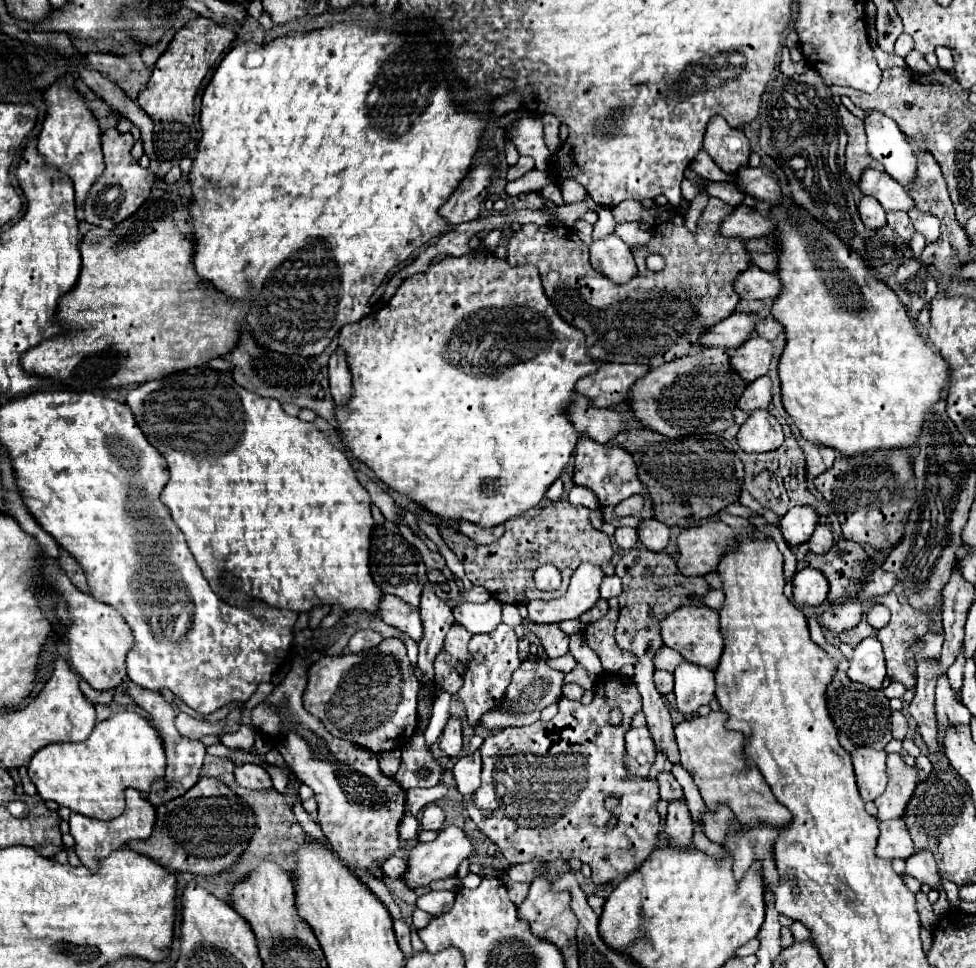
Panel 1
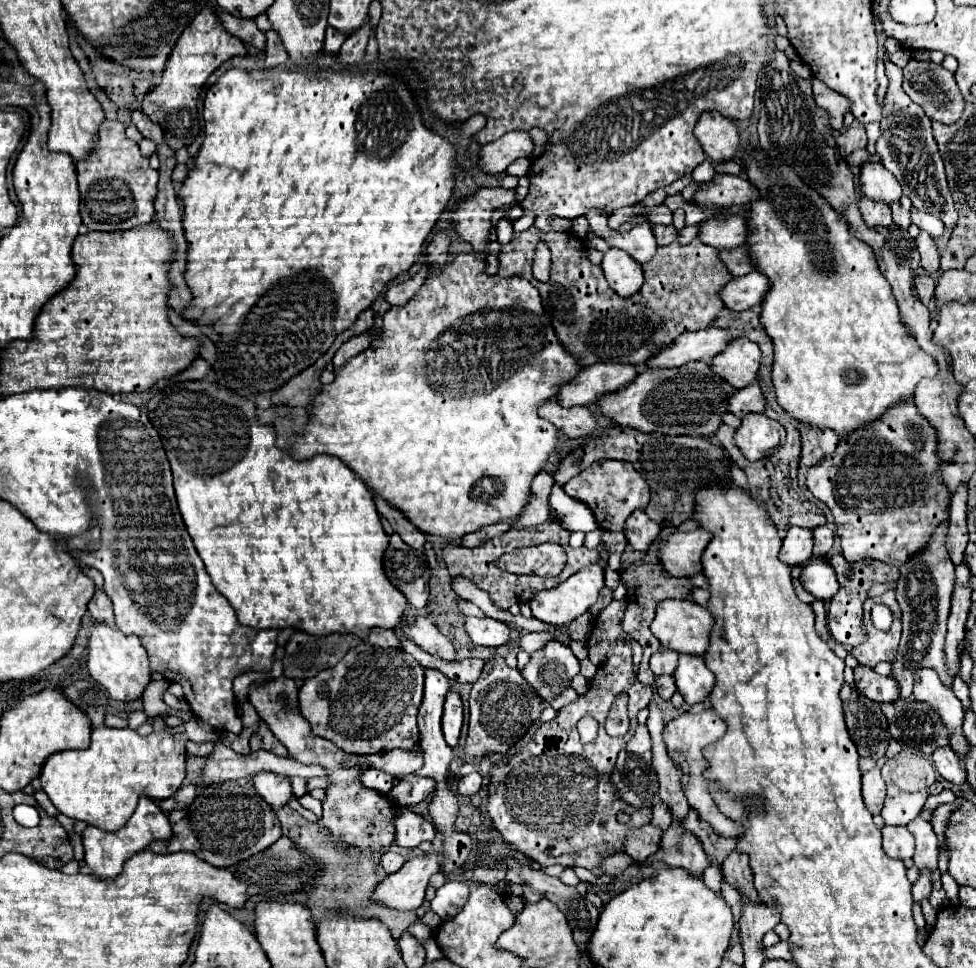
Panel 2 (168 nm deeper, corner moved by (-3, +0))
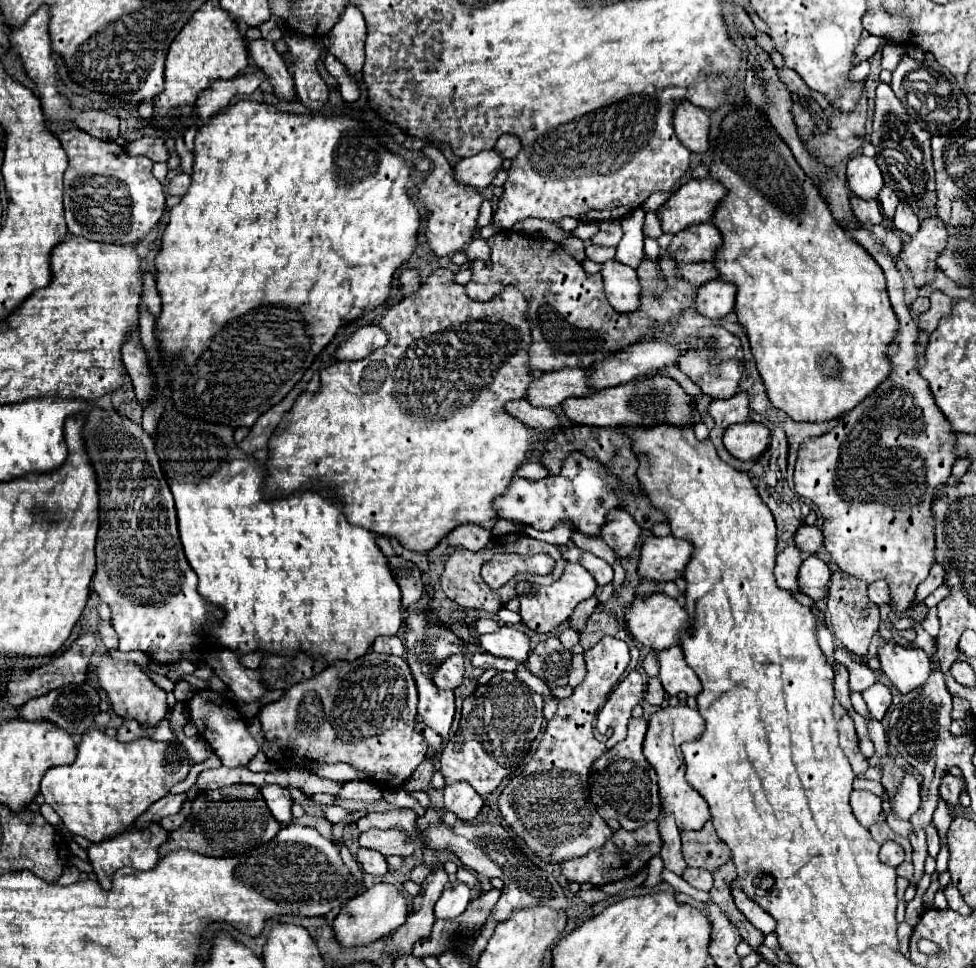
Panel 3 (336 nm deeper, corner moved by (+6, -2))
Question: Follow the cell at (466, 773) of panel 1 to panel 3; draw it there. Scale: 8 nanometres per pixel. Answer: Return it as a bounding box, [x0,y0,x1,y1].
[444,782,484,820]

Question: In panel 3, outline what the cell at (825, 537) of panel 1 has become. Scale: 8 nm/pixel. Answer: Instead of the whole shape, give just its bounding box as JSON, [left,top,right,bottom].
[794,524,824,554]

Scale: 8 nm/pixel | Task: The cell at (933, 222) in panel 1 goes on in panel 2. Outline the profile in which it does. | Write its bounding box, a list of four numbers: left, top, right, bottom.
[911,208,943,238]

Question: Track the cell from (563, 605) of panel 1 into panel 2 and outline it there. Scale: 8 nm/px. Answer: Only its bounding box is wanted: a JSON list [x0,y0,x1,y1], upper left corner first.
[529,564,603,624]

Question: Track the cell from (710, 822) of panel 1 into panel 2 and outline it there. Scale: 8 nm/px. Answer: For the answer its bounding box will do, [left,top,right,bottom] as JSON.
[723,852,759,904]

